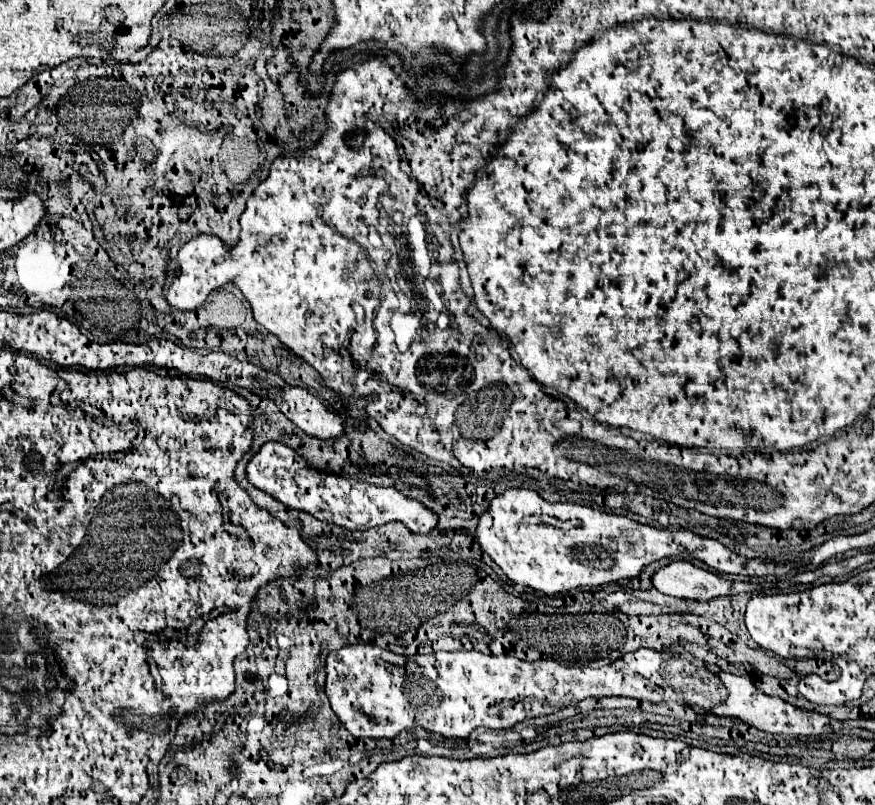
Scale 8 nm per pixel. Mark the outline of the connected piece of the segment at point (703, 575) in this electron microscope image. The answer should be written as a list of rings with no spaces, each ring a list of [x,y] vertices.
[[[672,561],[652,575],[652,585],[666,595],[708,601],[718,595],[736,595],[746,591],[746,583],[728,581],[716,573],[700,569],[690,561]]]

